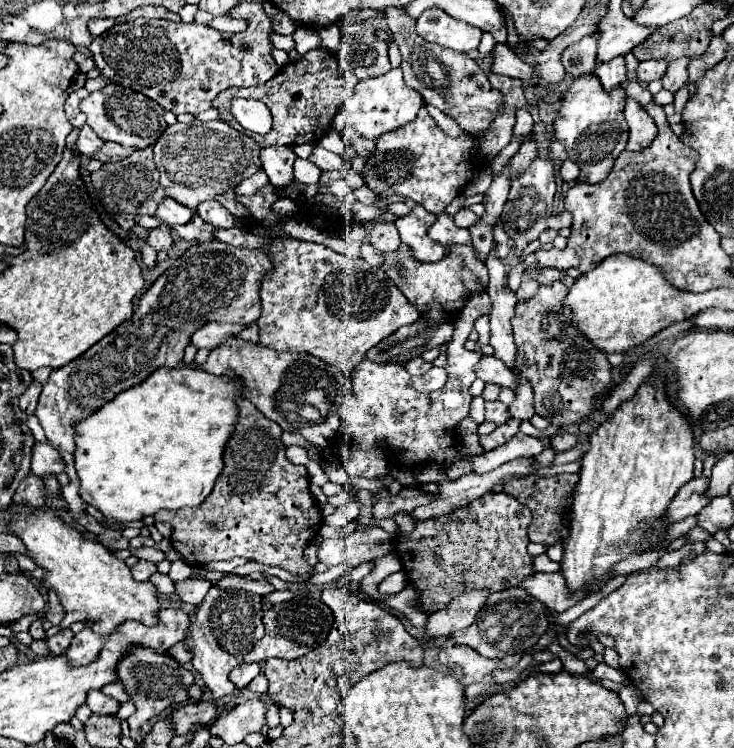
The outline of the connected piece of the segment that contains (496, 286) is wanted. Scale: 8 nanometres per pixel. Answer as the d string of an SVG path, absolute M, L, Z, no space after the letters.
M492 245L488 257L486 257L486 267L490 275L488 283L488 295L492 299L492 311L490 311L490 345L494 347L494 357L502 359L510 369L514 363L516 355L516 345L512 341L512 327L510 319L514 313L516 297L514 291L508 289L506 285L506 267L498 257L496 245Z

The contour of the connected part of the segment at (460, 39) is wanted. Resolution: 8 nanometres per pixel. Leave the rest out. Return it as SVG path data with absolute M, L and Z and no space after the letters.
M428 9L416 19L416 33L440 47L468 53L478 49L482 31L464 21L456 21L440 9Z

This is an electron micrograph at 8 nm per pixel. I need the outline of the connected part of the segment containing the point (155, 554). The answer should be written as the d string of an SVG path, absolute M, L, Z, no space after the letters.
M130 547L130 551L138 559L146 559L146 561L152 561L152 563L158 563L158 561L162 561L166 557L160 549L154 549L154 547L138 547L138 549L132 549Z

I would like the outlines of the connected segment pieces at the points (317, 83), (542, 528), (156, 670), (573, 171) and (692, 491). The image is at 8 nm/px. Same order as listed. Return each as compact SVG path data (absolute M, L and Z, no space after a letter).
M312 49L306 55L302 55L300 61L290 63L286 67L282 67L276 77L272 77L268 83L260 85L260 87L252 87L252 89L238 89L240 97L250 97L250 99L258 99L264 101L268 105L268 109L272 111L272 131L268 135L256 135L260 145L300 145L300 143L318 143L330 129L334 115L340 111L342 107L342 95L340 91L344 89L344 75L340 75L338 71L338 61L336 55L328 53L326 49Z
M562 473L554 477L540 477L540 475L528 475L516 481L510 481L504 485L504 493L518 499L520 503L528 505L532 511L532 523L528 527L528 537L534 543L542 543L546 547L552 547L556 543L562 543L568 539L568 525L570 525L570 505L572 505L572 489L578 483L578 475Z
M132 647L128 655L124 655L116 667L118 681L124 685L130 701L134 703L136 711L128 717L130 729L138 731L146 721L154 719L156 715L168 711L170 707L184 707L190 703L188 685L194 683L194 673L188 671L182 663L178 663L168 653L158 653L150 647Z
M564 161L562 165L560 165L560 177L562 177L562 181L576 181L578 179L578 173L580 173L580 169L578 169L578 165L576 163L572 163L572 161Z
M696 477L688 481L688 485L684 485L676 493L676 497L672 499L672 505L668 507L668 523L700 513L700 509L704 509L712 501L712 497L706 493L708 485L710 485L708 477Z

